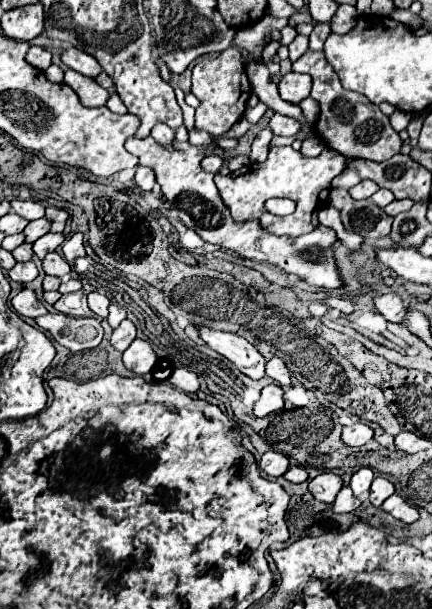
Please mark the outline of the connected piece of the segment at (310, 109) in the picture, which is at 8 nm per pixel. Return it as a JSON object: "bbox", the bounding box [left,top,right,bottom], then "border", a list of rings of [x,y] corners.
{"bbox":[300,97,320,125],"border":[[[308,97],[308,99],[304,99],[304,101],[300,103],[300,109],[302,109],[306,121],[314,125],[316,119],[318,119],[318,115],[320,115],[320,107],[318,107],[318,103],[316,103],[312,97]]]}

